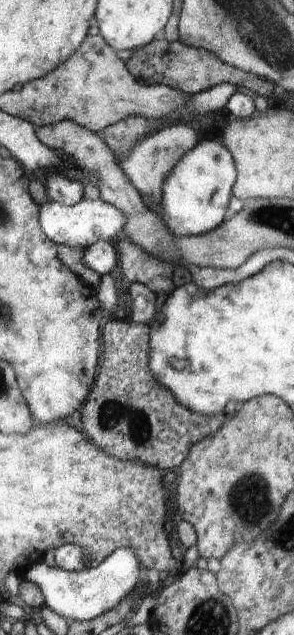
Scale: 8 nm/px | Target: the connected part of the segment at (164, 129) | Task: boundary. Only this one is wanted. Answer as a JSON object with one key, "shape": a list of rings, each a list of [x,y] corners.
{"shape":[[[176,122],[162,125],[152,135],[146,136],[124,160],[118,160],[129,175],[134,187],[141,193],[152,195],[152,201],[159,203],[168,177],[177,163],[199,142],[198,134],[188,123]]]}

